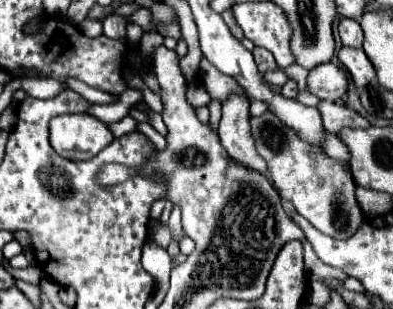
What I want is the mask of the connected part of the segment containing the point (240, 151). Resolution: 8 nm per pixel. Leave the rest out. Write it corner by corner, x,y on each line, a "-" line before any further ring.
233,93
223,101
219,121
219,139
229,157
237,163
243,163
259,173
267,171
267,163
259,157
255,149
255,141
251,137
249,125
249,99
245,95

